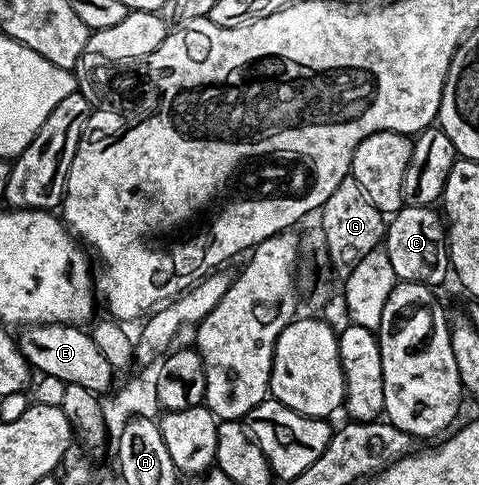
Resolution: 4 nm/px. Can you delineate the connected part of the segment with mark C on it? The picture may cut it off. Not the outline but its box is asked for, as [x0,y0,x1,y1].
[382,206,450,289]

